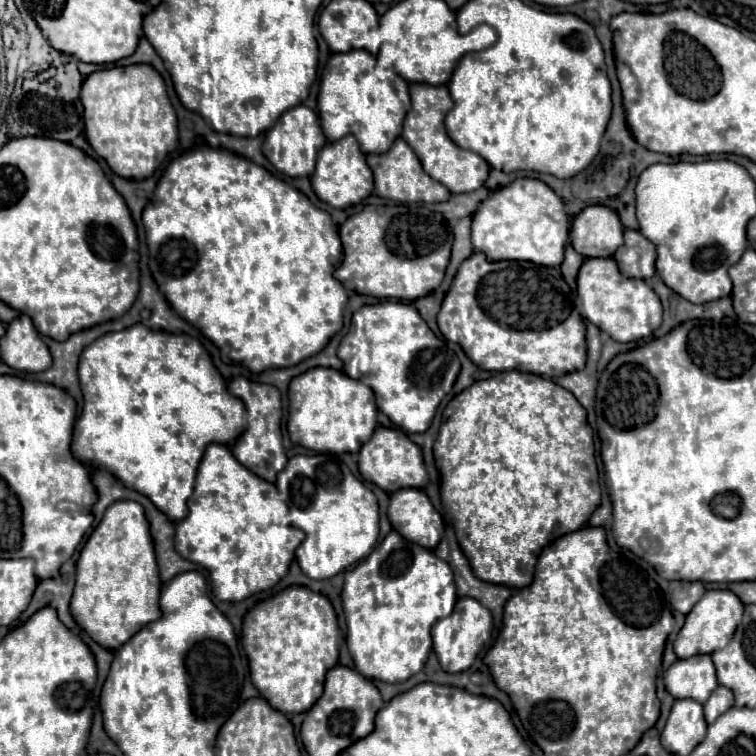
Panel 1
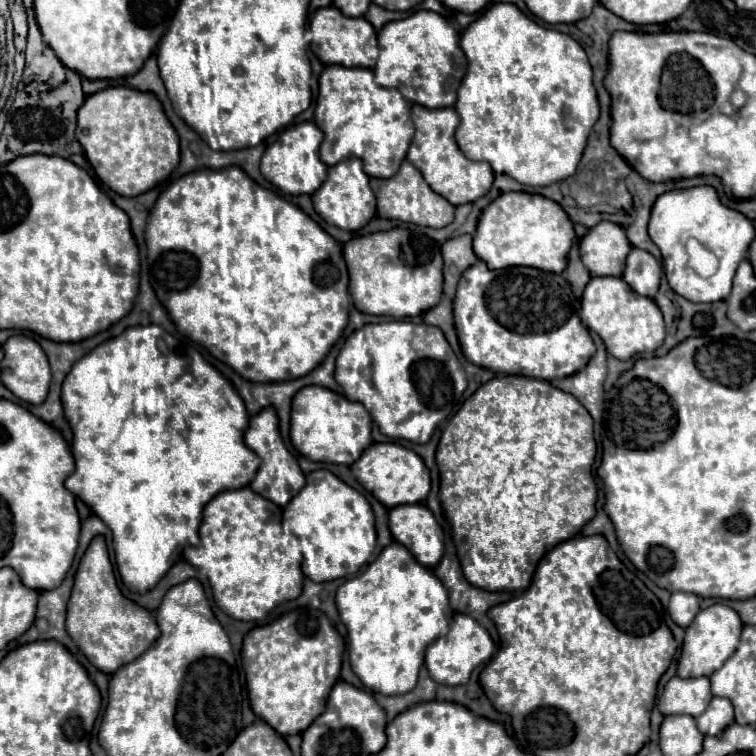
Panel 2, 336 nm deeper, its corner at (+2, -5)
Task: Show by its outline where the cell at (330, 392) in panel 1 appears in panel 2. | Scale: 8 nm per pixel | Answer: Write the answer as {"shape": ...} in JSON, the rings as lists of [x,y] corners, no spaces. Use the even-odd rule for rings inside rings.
{"shape":[[[305,386],[295,394],[291,410],[291,444],[299,454],[313,462],[349,466],[371,442],[371,416],[361,402],[351,402],[325,386]]]}

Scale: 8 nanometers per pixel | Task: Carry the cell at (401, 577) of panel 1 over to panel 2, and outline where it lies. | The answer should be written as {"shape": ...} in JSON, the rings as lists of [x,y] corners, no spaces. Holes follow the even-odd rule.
{"shape":[[[393,542],[371,562],[359,576],[347,580],[337,588],[337,610],[347,626],[349,634],[349,662],[353,672],[365,684],[365,688],[379,692],[379,694],[405,694],[413,690],[417,684],[419,668],[423,664],[425,648],[437,638],[445,636],[449,630],[447,610],[449,610],[449,596],[443,582],[433,574],[433,570],[425,568],[415,560],[415,556],[401,544]]]}

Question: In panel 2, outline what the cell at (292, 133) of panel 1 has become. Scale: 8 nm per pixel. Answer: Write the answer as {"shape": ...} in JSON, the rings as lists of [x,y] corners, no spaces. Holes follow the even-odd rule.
{"shape":[[[301,122],[293,124],[287,130],[283,130],[277,140],[265,150],[261,158],[261,174],[281,188],[285,194],[313,194],[327,176],[327,166],[319,158],[319,144],[323,140],[323,132],[317,128],[315,122]]]}

